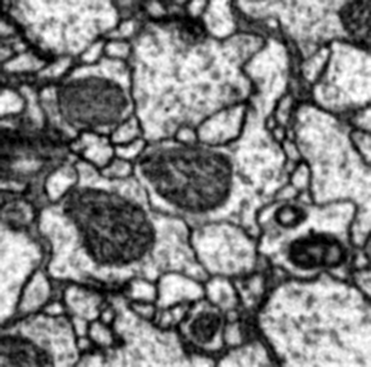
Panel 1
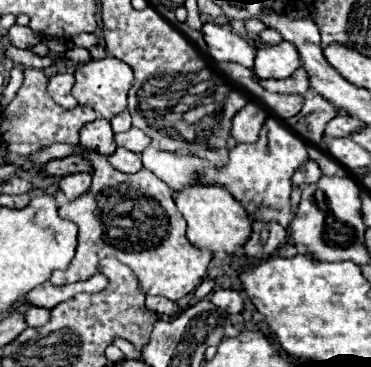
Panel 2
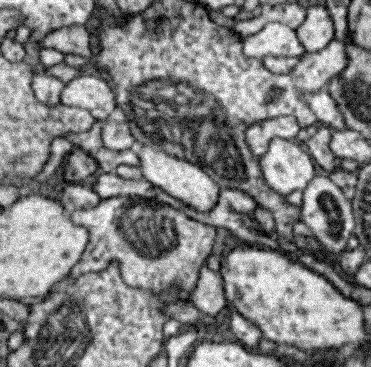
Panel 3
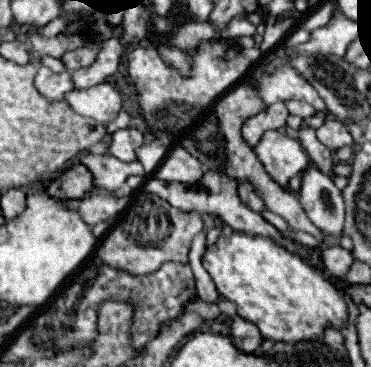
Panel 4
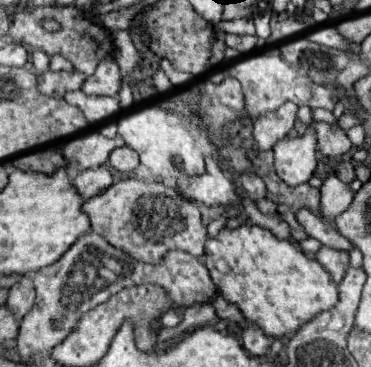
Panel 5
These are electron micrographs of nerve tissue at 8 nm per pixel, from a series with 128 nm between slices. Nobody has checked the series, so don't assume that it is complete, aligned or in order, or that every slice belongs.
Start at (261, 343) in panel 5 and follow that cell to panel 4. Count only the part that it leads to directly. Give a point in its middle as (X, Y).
(247, 337)

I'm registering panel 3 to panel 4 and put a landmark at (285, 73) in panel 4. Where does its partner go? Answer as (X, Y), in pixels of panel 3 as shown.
(297, 85)

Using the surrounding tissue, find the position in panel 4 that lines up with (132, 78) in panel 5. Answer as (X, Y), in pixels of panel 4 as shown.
(133, 68)

